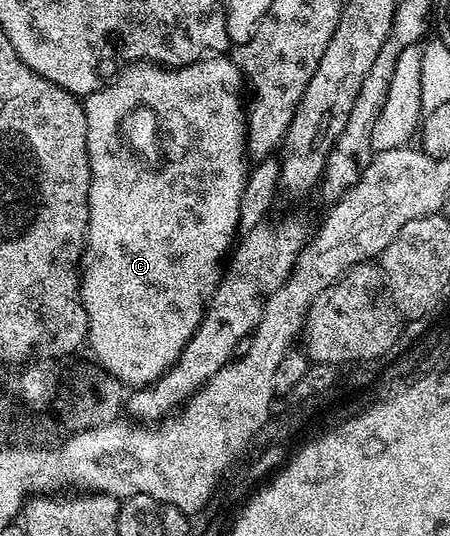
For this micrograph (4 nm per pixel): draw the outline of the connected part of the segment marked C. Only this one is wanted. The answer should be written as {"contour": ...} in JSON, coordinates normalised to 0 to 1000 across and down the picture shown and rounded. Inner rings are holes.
{"contour":[[[467,104],[444,108],[440,116],[427,116],[413,123],[360,123],[338,112],[316,112],[302,119],[280,121],[276,127],[280,131],[244,160],[242,155],[227,159],[222,168],[187,177],[184,183],[189,222],[193,224],[189,274],[198,293],[198,409],[189,427],[189,455],[176,498],[176,569],[189,578],[196,601],[193,653],[216,666],[213,681],[231,696],[258,705],[271,720],[311,724],[333,720],[347,705],[362,701],[389,681],[393,666],[402,662],[407,649],[436,619],[438,608],[456,586],[458,571],[473,558],[473,547],[480,545],[482,532],[491,528],[496,517],[496,491],[531,437],[527,431],[531,384],[540,371],[544,340],[553,336],[558,310],[549,300],[544,261],[549,190],[542,181],[536,185],[540,140],[516,106]],[[313,190],[340,198],[340,203],[358,215],[358,226],[373,243],[376,261],[382,265],[382,308],[358,323],[324,323],[311,317],[284,271],[271,257],[276,220],[296,211]]]}

